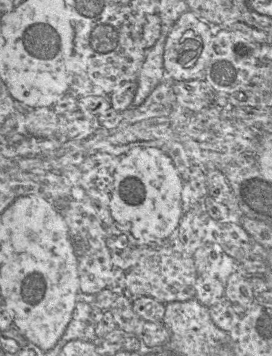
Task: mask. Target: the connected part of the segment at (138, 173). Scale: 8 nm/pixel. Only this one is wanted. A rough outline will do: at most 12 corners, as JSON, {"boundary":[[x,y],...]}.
{"boundary":[[158,148],[113,172],[110,210],[136,242],[162,241],[183,216],[184,182]]}

